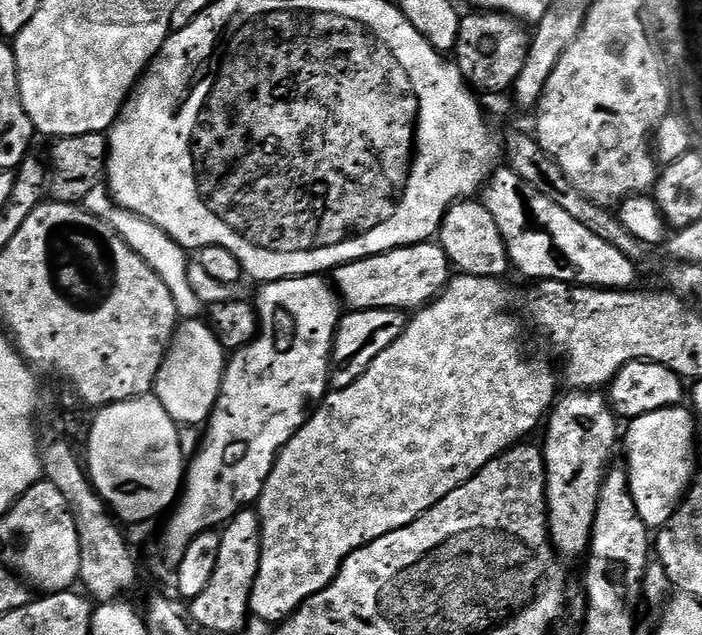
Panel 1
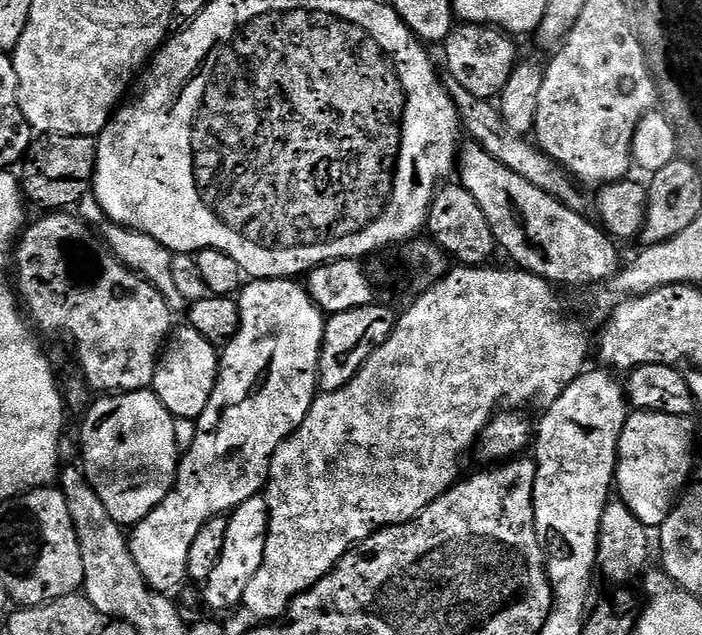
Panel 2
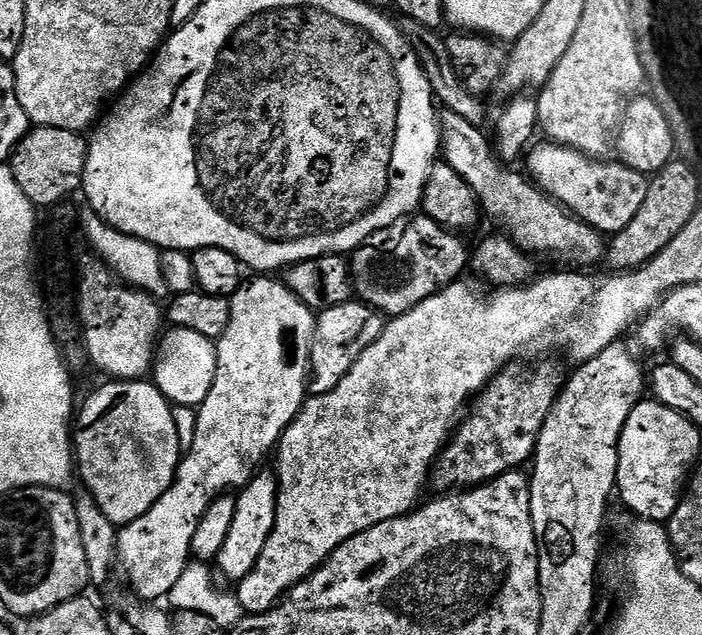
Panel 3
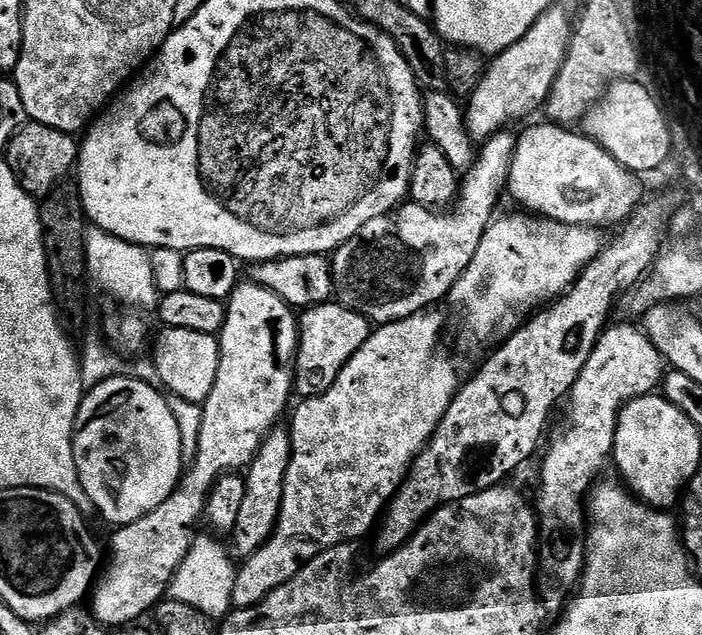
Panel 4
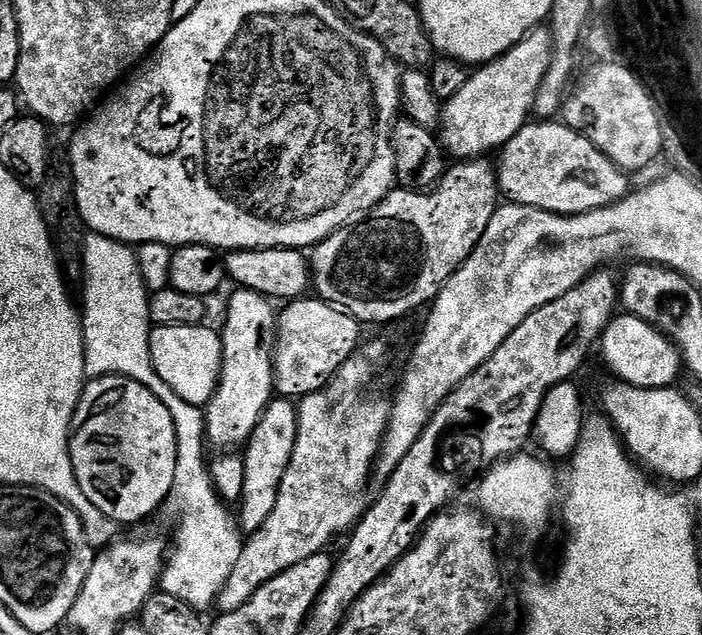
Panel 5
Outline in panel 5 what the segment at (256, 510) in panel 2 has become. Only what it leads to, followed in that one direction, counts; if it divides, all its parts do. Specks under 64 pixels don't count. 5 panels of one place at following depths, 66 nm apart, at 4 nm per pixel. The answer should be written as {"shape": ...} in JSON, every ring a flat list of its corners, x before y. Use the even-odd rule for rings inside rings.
{"shape":[[276,398,262,414,258,426,254,426,242,455,246,466,246,486,244,498,238,505,238,524,245,533,257,532,270,518,270,510,274,510,274,502,278,502,278,490,282,478,286,474,286,466,290,466,290,458,294,454,294,442,298,438,297,405,288,398]]}

